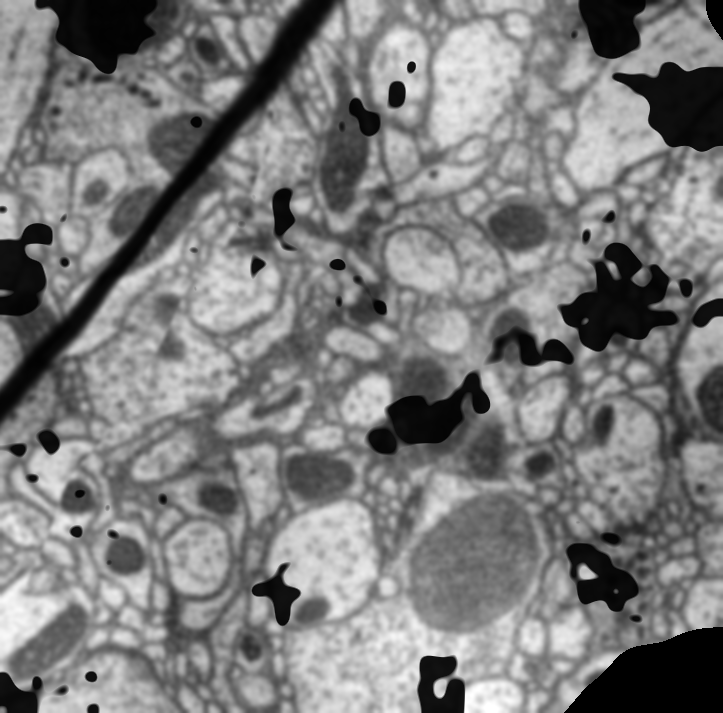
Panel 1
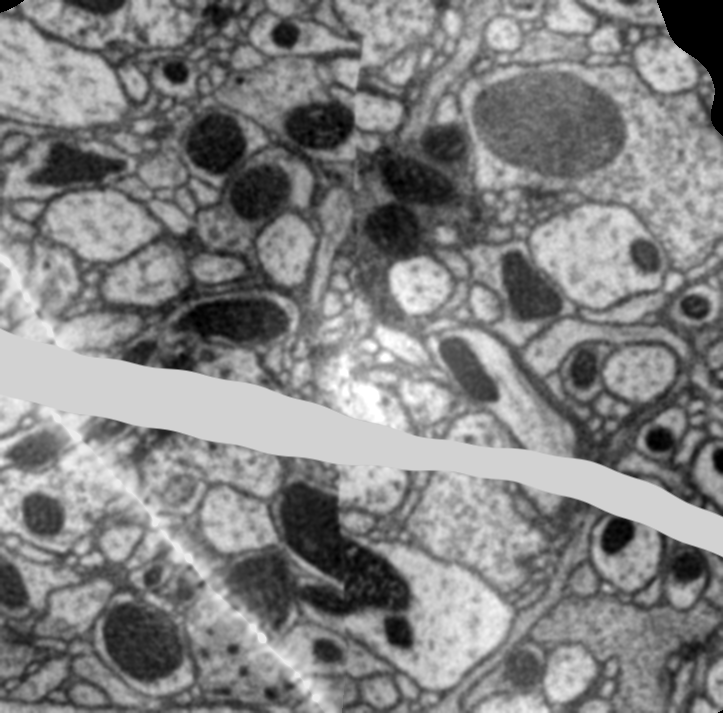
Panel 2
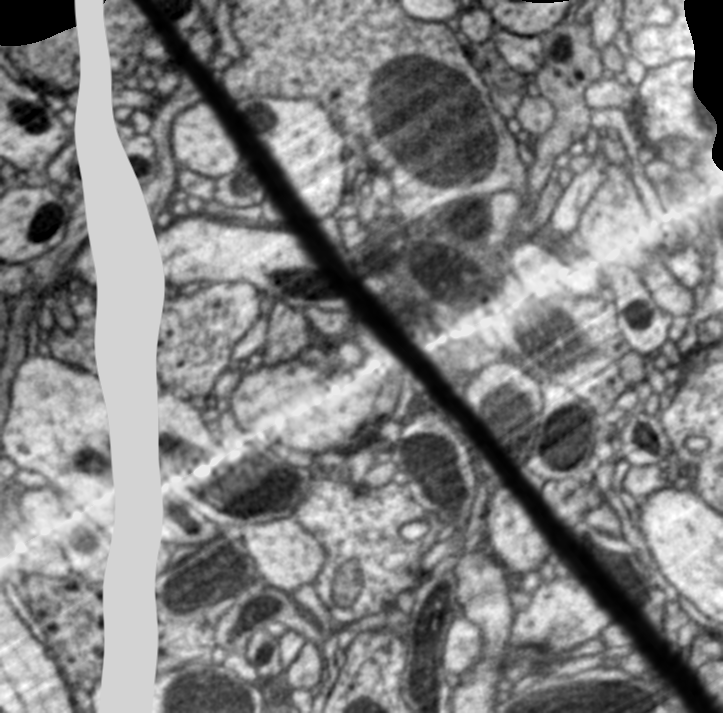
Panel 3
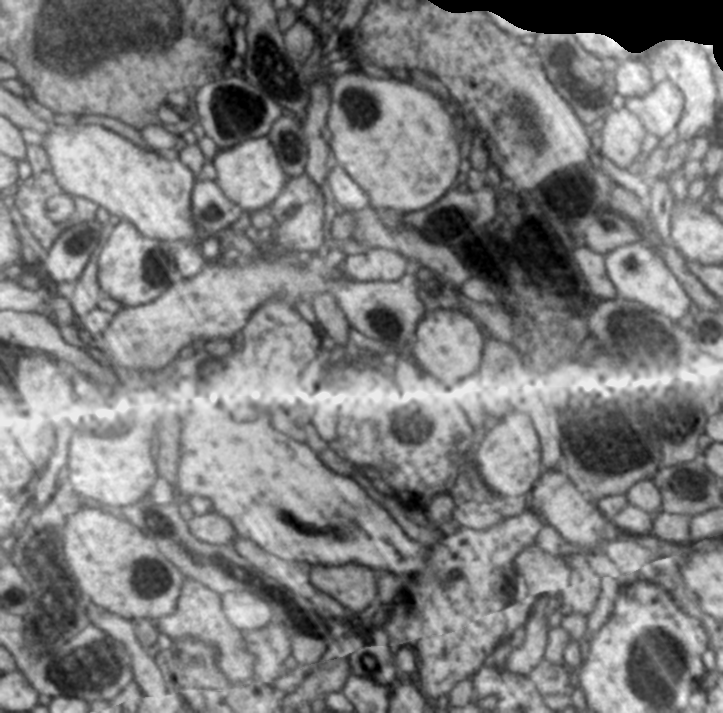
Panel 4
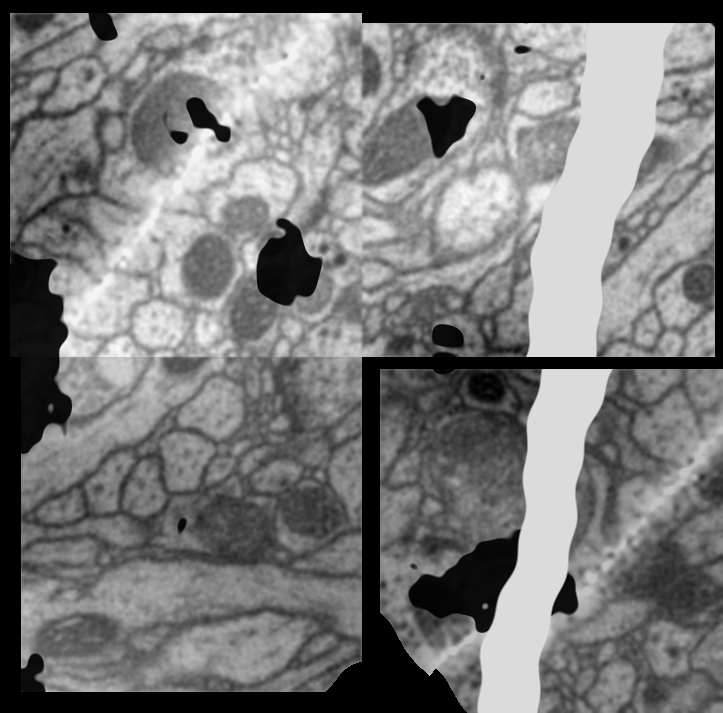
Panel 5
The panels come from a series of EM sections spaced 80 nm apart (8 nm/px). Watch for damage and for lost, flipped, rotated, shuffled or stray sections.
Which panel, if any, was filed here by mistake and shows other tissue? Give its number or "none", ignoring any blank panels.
5

